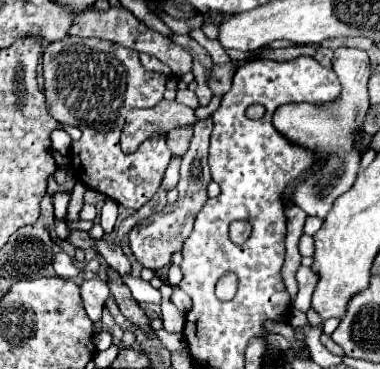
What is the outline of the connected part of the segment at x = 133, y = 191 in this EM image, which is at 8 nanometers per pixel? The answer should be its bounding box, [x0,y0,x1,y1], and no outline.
[42,37,172,209]

